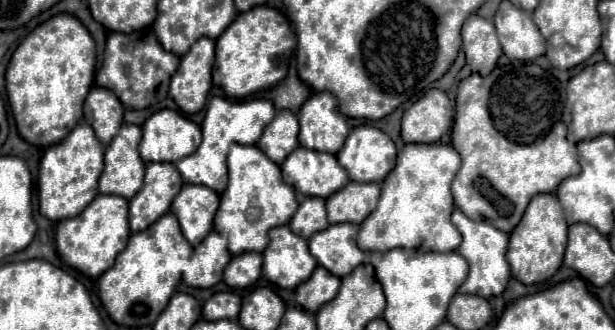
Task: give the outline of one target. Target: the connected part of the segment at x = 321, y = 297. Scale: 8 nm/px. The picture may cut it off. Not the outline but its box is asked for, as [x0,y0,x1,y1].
[295,267,341,313]

